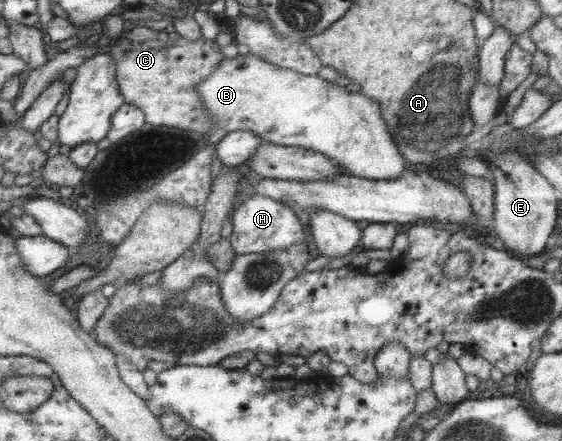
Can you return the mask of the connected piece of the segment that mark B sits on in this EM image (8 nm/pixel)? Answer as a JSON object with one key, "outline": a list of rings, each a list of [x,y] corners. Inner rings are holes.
{"outline":[[[249,52],[246,55],[238,55],[235,58],[225,57],[225,62],[221,63],[221,66],[218,66],[217,70],[213,71],[213,74],[209,75],[207,79],[201,83],[197,83],[196,88],[199,89],[201,99],[205,102],[205,108],[209,110],[209,116],[213,116],[213,131],[221,130],[221,128],[228,131],[251,130],[251,132],[255,132],[265,143],[301,147],[321,153],[327,156],[327,158],[330,158],[330,160],[333,160],[337,164],[337,168],[341,168],[341,172],[346,175],[361,176],[361,178],[368,178],[369,180],[397,180],[397,177],[401,176],[408,168],[408,161],[405,160],[404,154],[397,148],[397,143],[393,140],[393,134],[389,132],[389,126],[387,126],[381,112],[381,106],[379,106],[377,100],[368,98],[360,94],[360,92],[353,93],[347,90],[346,87],[336,85],[323,80],[318,74],[304,75],[301,72],[281,68],[277,64],[271,64],[271,62],[263,60],[259,55]]]}

